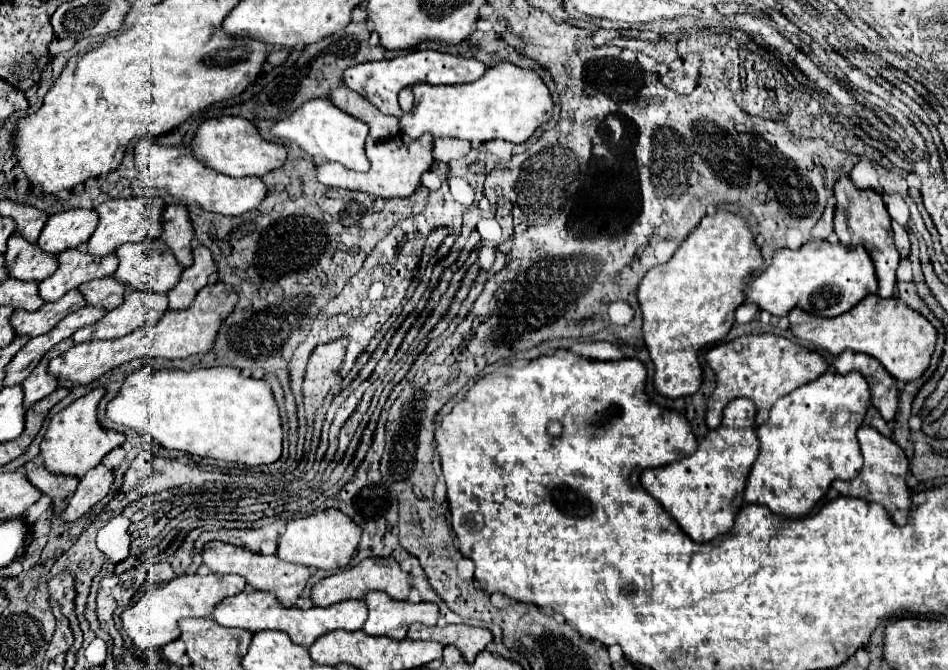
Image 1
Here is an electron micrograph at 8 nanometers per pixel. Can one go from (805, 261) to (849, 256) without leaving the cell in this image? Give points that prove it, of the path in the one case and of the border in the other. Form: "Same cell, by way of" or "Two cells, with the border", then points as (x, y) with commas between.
Same cell, by way of (827, 264)

